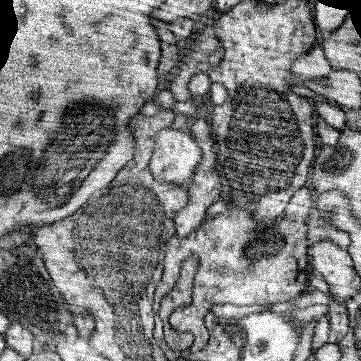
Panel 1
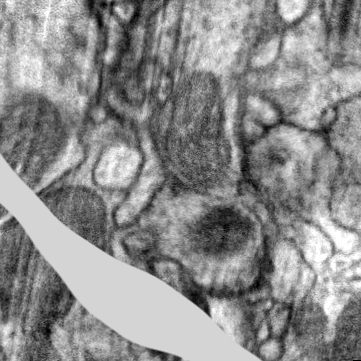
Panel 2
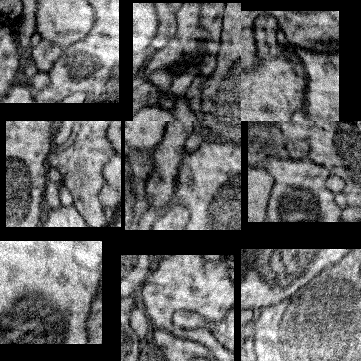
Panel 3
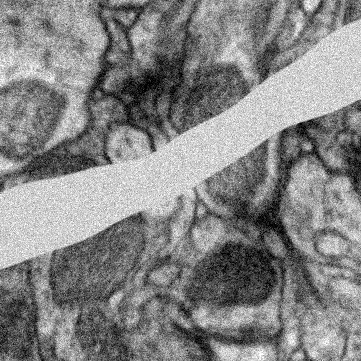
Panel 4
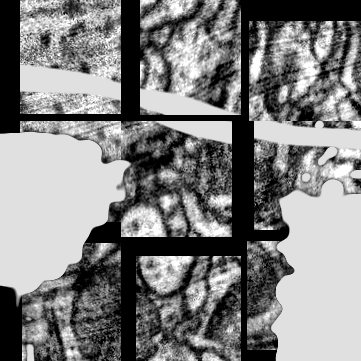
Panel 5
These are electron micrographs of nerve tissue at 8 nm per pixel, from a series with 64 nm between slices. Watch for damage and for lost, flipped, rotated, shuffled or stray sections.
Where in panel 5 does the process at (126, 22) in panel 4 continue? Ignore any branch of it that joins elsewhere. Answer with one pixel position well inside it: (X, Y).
(161, 35)

